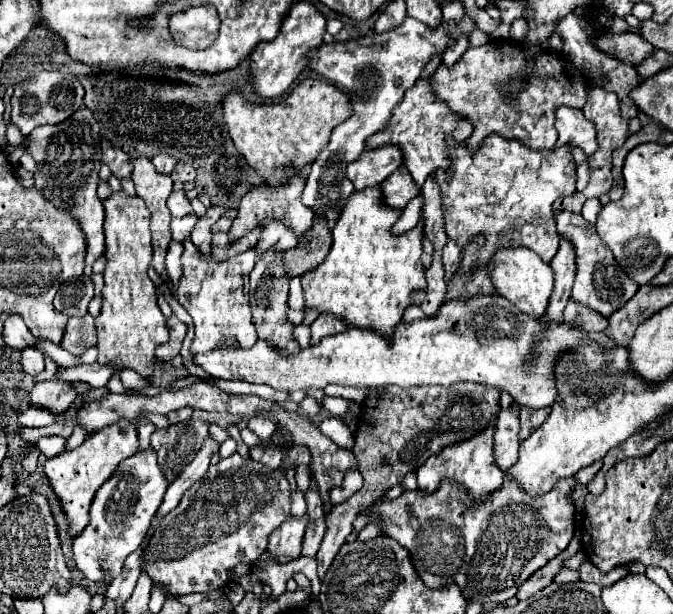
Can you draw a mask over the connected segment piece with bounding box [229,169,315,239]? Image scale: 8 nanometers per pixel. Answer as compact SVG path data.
M295 169L293 175L289 177L287 183L279 185L279 187L273 187L273 185L267 185L267 183L261 183L257 187L251 187L251 191L247 195L243 195L241 203L239 203L239 215L235 217L231 229L229 229L229 237L231 239L239 239L243 237L247 231L251 231L253 227L259 227L263 219L271 217L275 221L285 221L293 231L295 235L303 237L303 233L311 227L313 223L313 211L309 207L305 207L301 203L301 195L303 195L303 187L305 187L305 171L303 169Z

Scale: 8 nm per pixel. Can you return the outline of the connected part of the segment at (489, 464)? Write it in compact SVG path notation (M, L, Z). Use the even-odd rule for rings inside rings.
M497 419L489 421L489 425L479 431L477 435L473 435L471 439L465 439L461 443L449 445L445 447L439 455L431 455L419 469L417 469L417 483L419 489L427 495L431 491L435 491L435 487L439 485L439 481L443 477L449 477L461 485L467 485L467 489L475 495L475 497L483 497L493 489L499 489L503 485L503 471L497 467L495 463L495 455L493 455L493 435L495 435L495 423Z

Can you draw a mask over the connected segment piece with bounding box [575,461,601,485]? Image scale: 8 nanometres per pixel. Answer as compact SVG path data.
M597 461L597 463L593 463L593 465L589 465L589 467L585 467L583 471L579 471L579 475L575 475L575 479L577 479L577 483L581 483L581 485L587 485L595 475L597 475L597 471L601 469L601 461Z

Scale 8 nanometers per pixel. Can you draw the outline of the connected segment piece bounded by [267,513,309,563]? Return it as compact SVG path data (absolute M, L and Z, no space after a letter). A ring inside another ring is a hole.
M307 513L303 517L289 515L287 521L283 521L281 527L277 527L271 533L267 551L271 551L273 555L279 555L283 563L297 559L301 555L301 543L303 543L303 535L307 529L307 521L309 521L307 517L309 517Z

